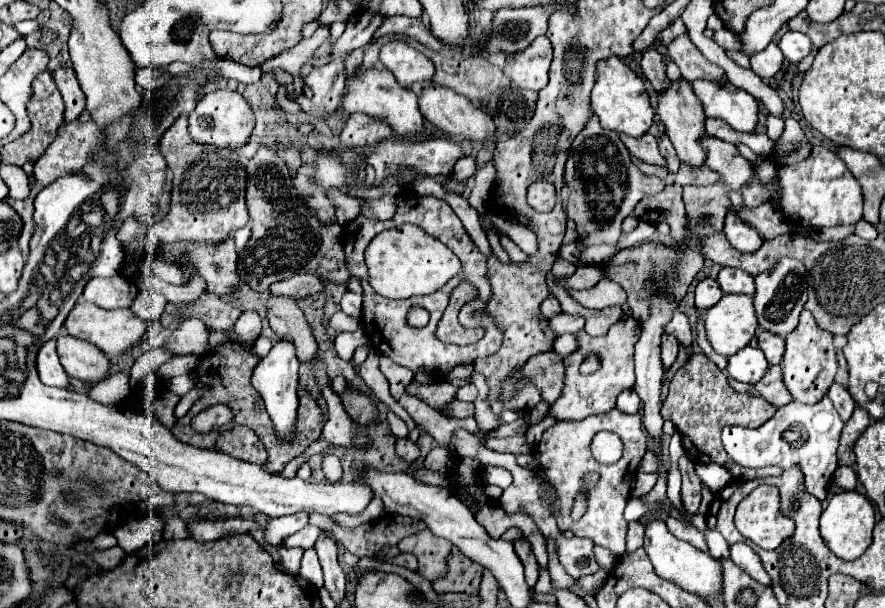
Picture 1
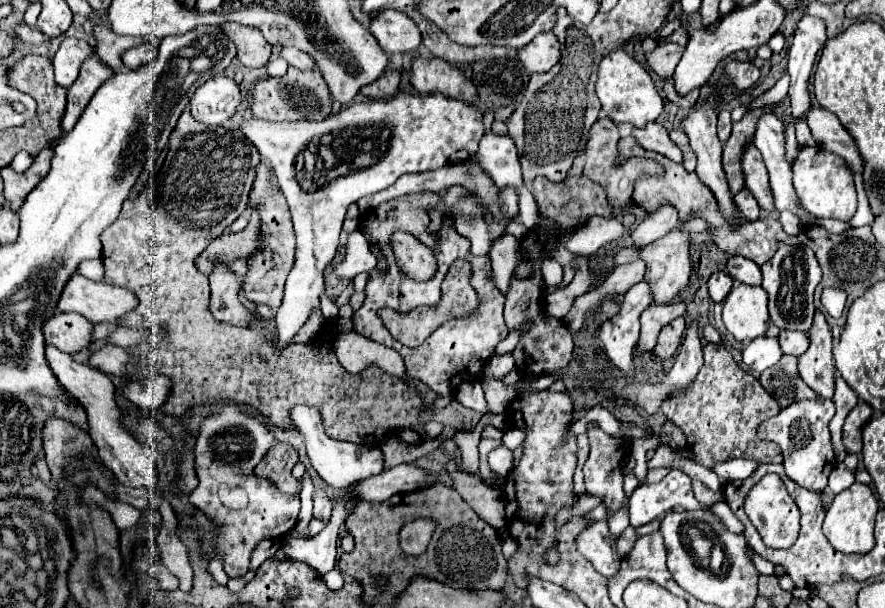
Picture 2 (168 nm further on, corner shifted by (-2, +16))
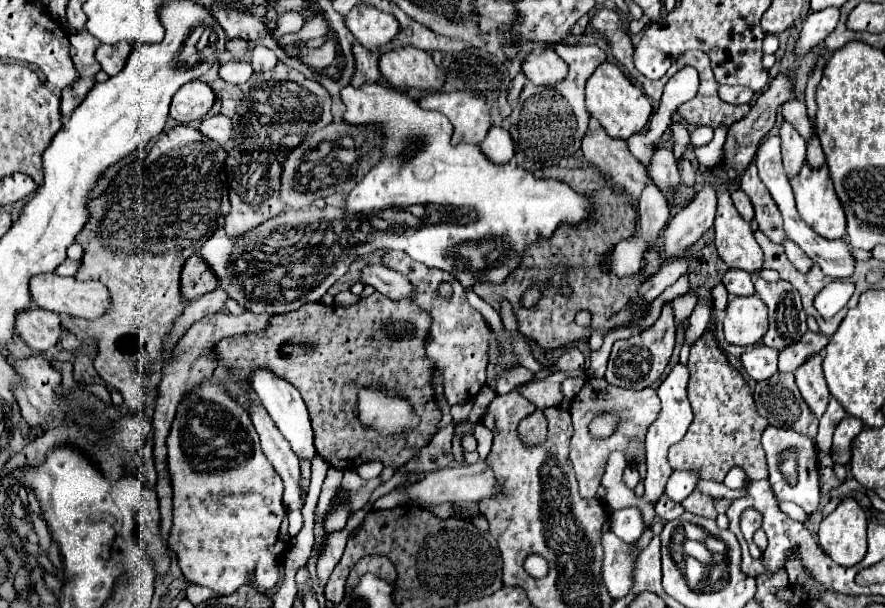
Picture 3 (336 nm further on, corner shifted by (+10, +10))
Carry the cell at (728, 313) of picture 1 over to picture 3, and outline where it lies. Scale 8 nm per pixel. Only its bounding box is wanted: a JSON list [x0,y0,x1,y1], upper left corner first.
[724,296,768,346]

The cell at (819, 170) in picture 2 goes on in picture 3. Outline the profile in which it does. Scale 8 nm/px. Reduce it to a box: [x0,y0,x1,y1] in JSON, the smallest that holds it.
[790,162,846,240]

